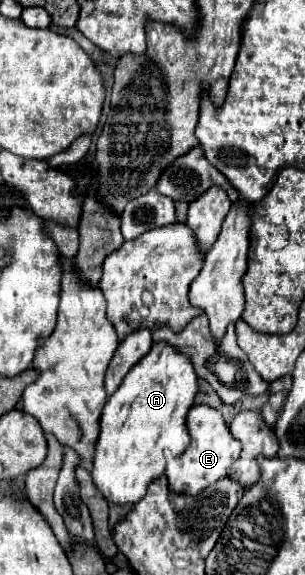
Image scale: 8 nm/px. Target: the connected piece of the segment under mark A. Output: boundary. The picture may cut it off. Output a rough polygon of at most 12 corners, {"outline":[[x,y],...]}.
{"outline":[[154,344],[102,410],[90,470],[140,502],[190,442],[192,362]]}

